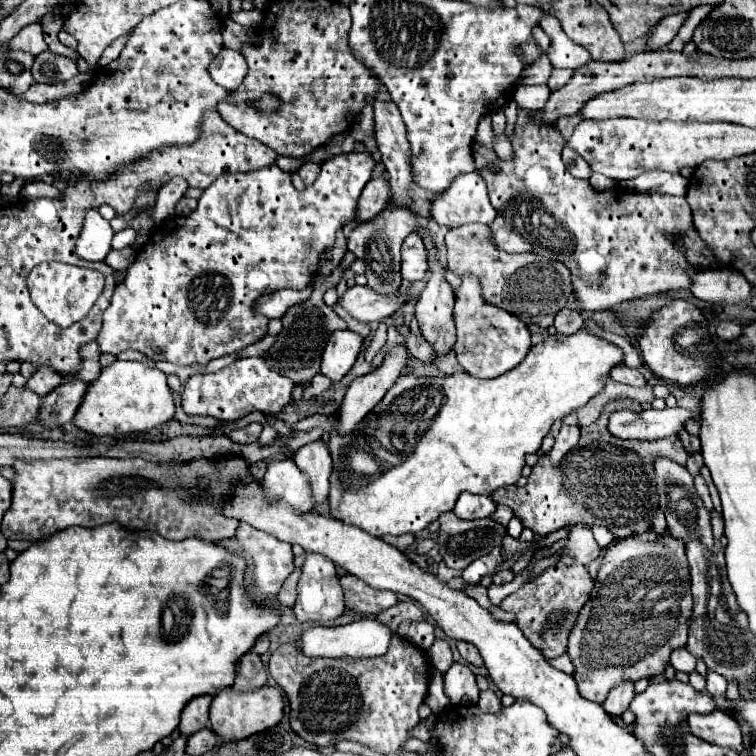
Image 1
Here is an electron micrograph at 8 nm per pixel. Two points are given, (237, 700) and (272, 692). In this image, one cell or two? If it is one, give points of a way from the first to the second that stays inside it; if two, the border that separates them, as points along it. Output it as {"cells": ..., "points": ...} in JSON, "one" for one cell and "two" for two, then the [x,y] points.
{"cells":"one","points":[[258,695]]}

